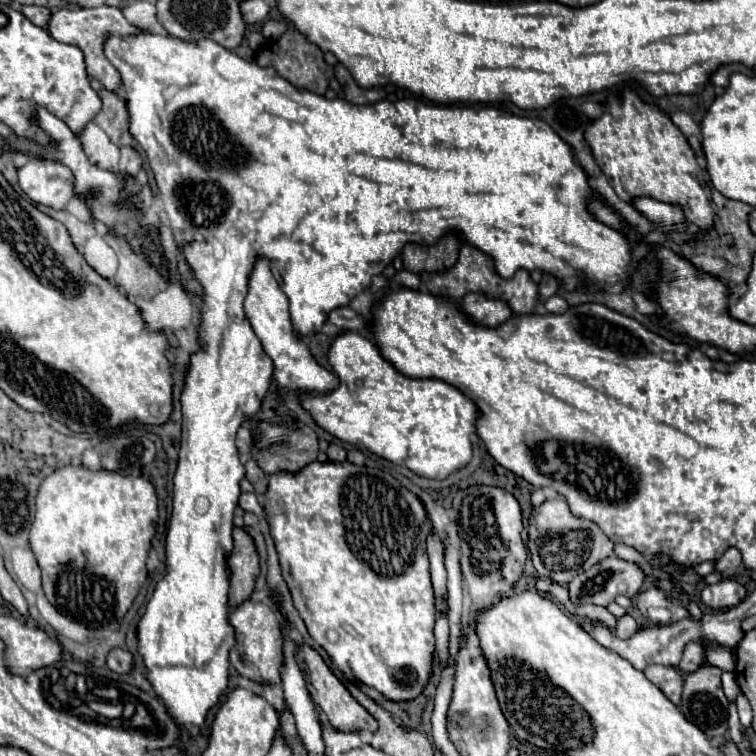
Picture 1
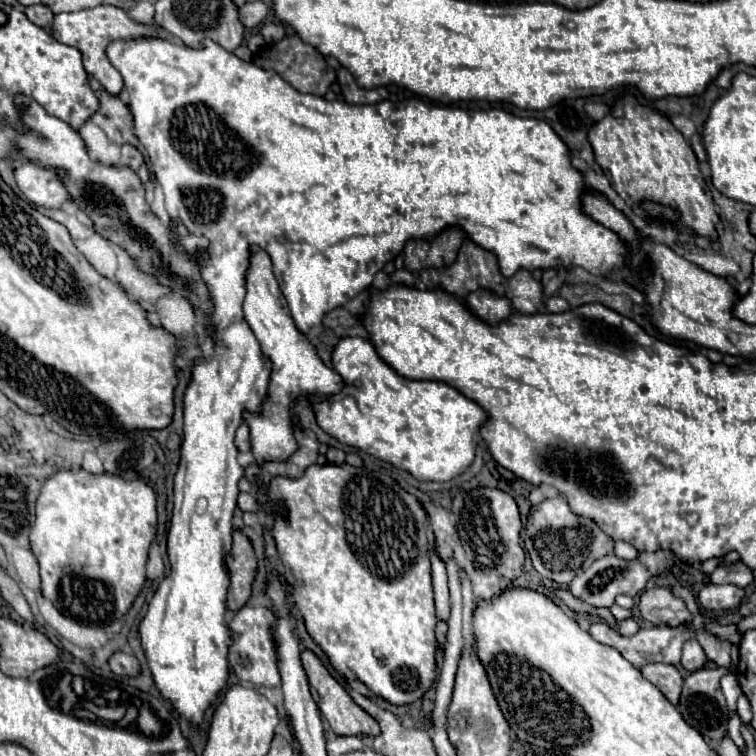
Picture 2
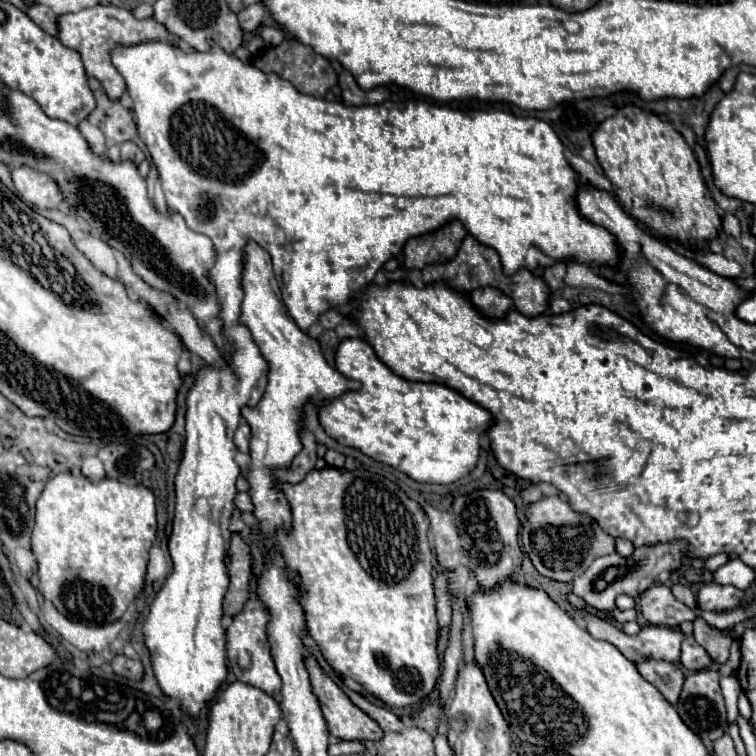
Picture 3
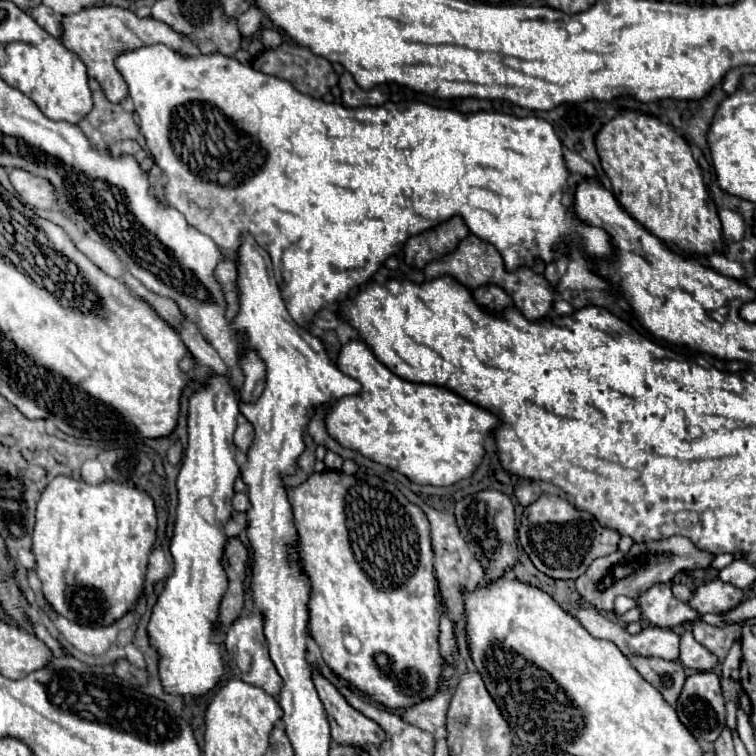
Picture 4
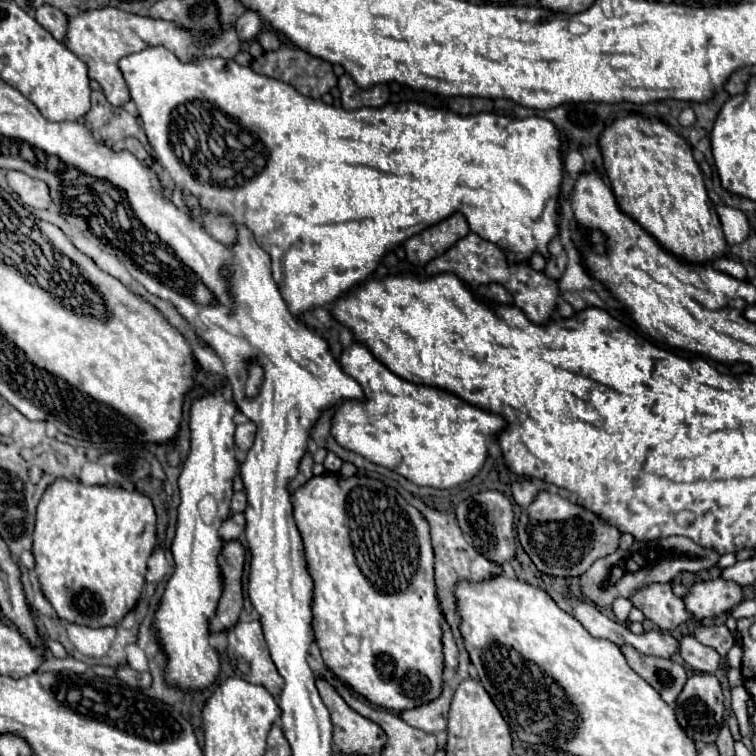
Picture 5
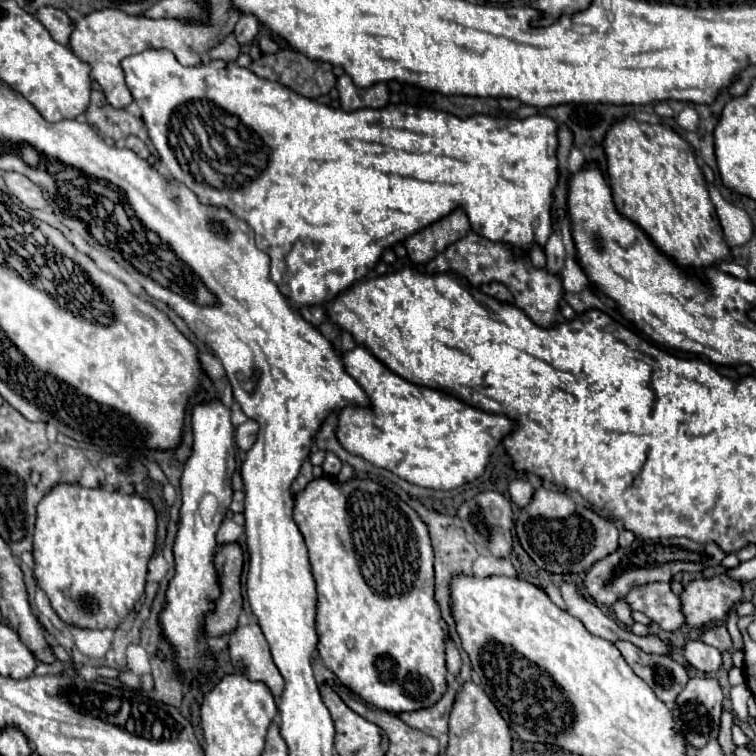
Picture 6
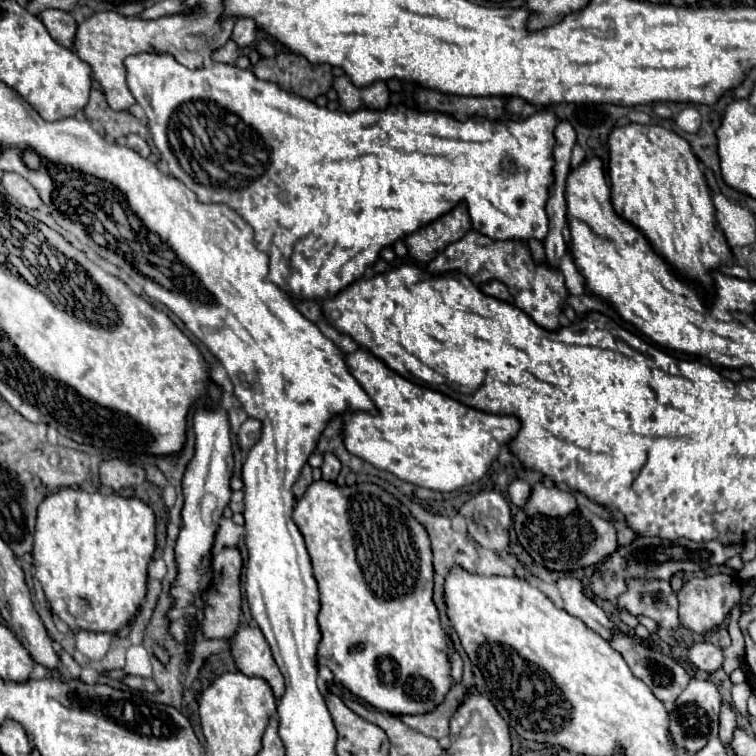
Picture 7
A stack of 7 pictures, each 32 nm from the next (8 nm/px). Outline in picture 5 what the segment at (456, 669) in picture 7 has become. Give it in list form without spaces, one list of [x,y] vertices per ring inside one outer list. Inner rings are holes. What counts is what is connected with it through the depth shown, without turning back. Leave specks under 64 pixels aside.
[[[446,620],[442,622],[442,652],[444,652],[446,668],[456,670],[456,666],[458,666],[458,650],[456,650],[456,642],[454,642],[454,636],[452,636],[452,628],[450,628],[450,624]]]

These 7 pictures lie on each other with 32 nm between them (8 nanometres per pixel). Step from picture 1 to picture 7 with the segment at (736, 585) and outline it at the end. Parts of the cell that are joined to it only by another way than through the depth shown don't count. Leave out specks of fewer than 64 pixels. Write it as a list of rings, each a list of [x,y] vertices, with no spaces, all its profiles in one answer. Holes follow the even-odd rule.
[[[726,574],[688,580],[682,586],[682,590],[678,592],[682,626],[686,626],[688,630],[692,630],[696,634],[708,634],[712,628],[720,626],[726,620],[726,616],[730,614],[730,610],[736,604],[740,604],[740,596],[742,596],[740,582],[736,578],[732,578],[732,576],[726,576]]]

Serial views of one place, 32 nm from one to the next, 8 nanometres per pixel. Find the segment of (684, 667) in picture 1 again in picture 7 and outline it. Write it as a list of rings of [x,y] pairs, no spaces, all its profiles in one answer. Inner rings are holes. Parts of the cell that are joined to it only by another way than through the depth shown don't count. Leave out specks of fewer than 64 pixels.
[[[708,642],[692,644],[688,648],[688,662],[694,668],[712,674],[712,672],[716,672],[722,666],[722,650],[718,646],[708,644]]]

